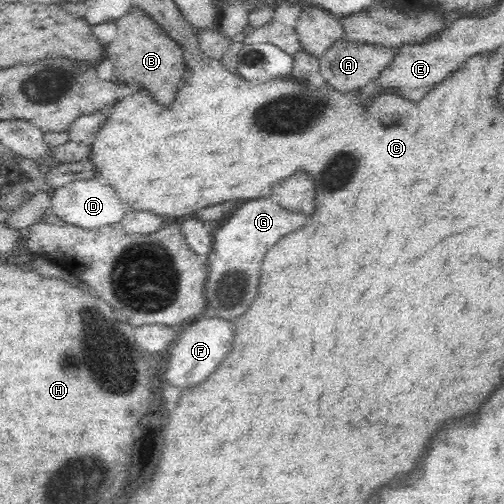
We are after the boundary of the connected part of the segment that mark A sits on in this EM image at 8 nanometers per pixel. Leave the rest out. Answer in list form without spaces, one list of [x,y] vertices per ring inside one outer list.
[[[340,38],[319,58],[319,72],[330,87],[340,92],[362,89],[392,64],[396,52],[397,49]]]

